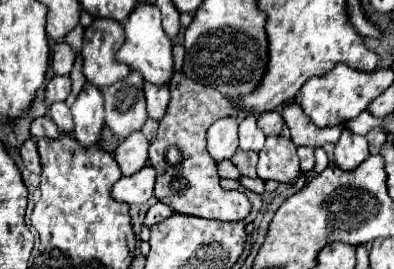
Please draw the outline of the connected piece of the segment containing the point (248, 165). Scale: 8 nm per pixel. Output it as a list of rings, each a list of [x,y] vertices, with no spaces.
[[[238,149],[232,155],[232,163],[240,169],[240,173],[244,177],[256,177],[256,161],[258,161],[258,153],[256,151],[242,151],[242,149]]]

